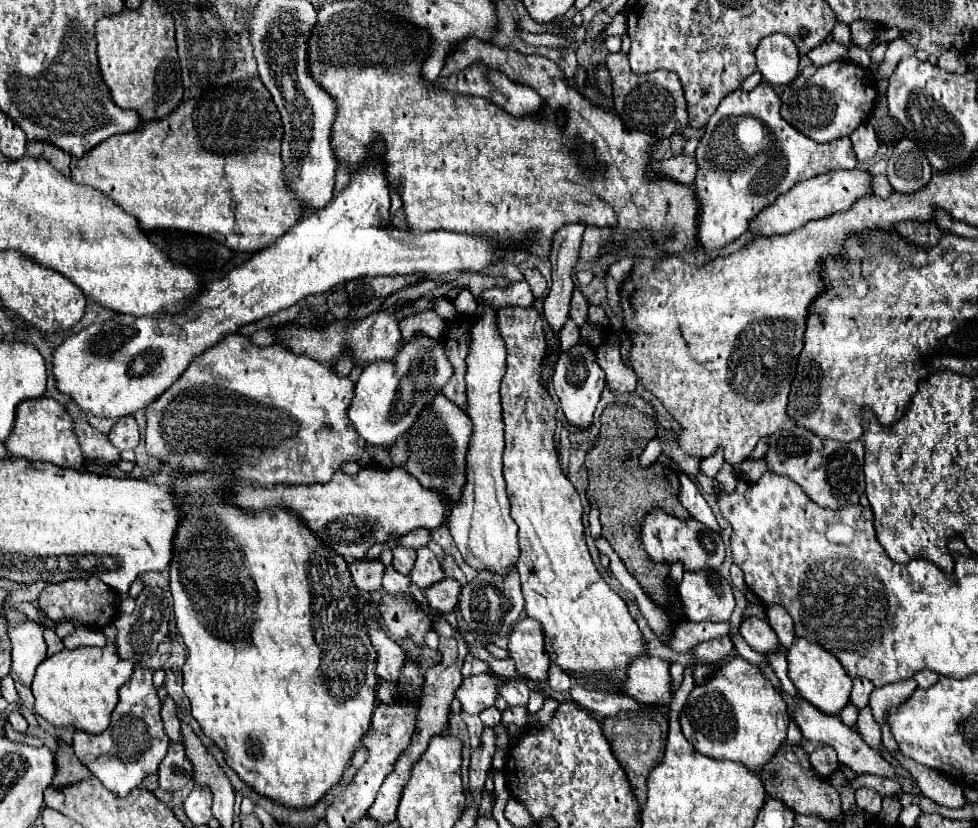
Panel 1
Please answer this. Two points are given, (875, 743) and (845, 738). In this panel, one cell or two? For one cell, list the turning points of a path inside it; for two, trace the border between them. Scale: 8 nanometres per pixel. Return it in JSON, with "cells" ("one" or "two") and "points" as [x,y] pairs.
{"cells":"two","points":[[855,728],[861,739],[871,749],[878,751],[883,756],[883,759],[896,769],[900,778],[910,780],[914,786],[917,786]]}

